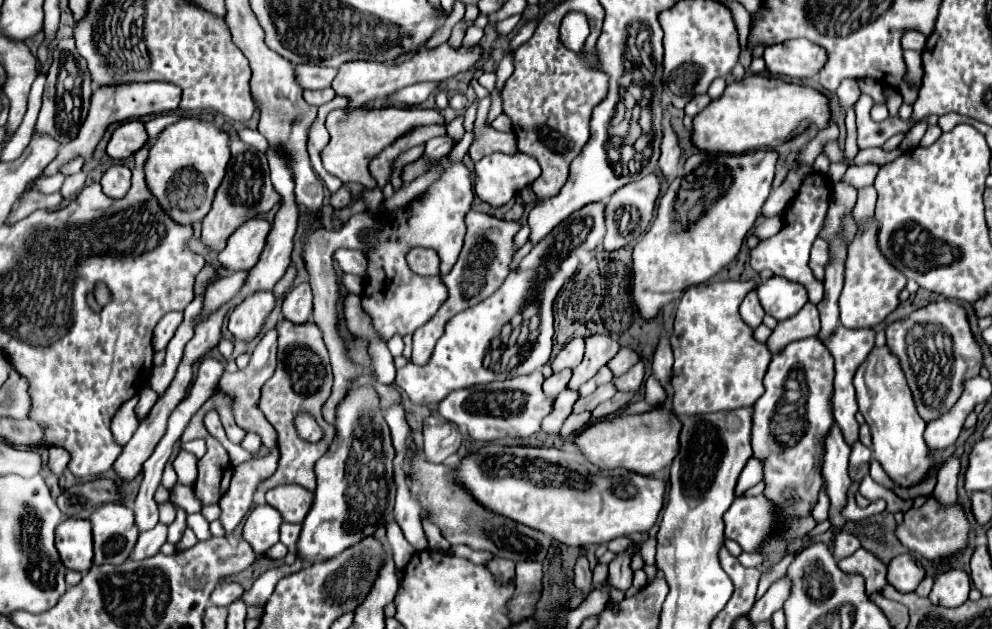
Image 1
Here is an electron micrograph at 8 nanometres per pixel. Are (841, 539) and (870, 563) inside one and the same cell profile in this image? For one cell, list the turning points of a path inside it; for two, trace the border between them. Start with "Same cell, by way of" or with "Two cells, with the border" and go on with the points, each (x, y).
Two cells, with the border (837, 561), (843, 560), (844, 558), (851, 556), (852, 554), (854, 554), (854, 552), (856, 552), (856, 550), (858, 550), (858, 548), (861, 547)

